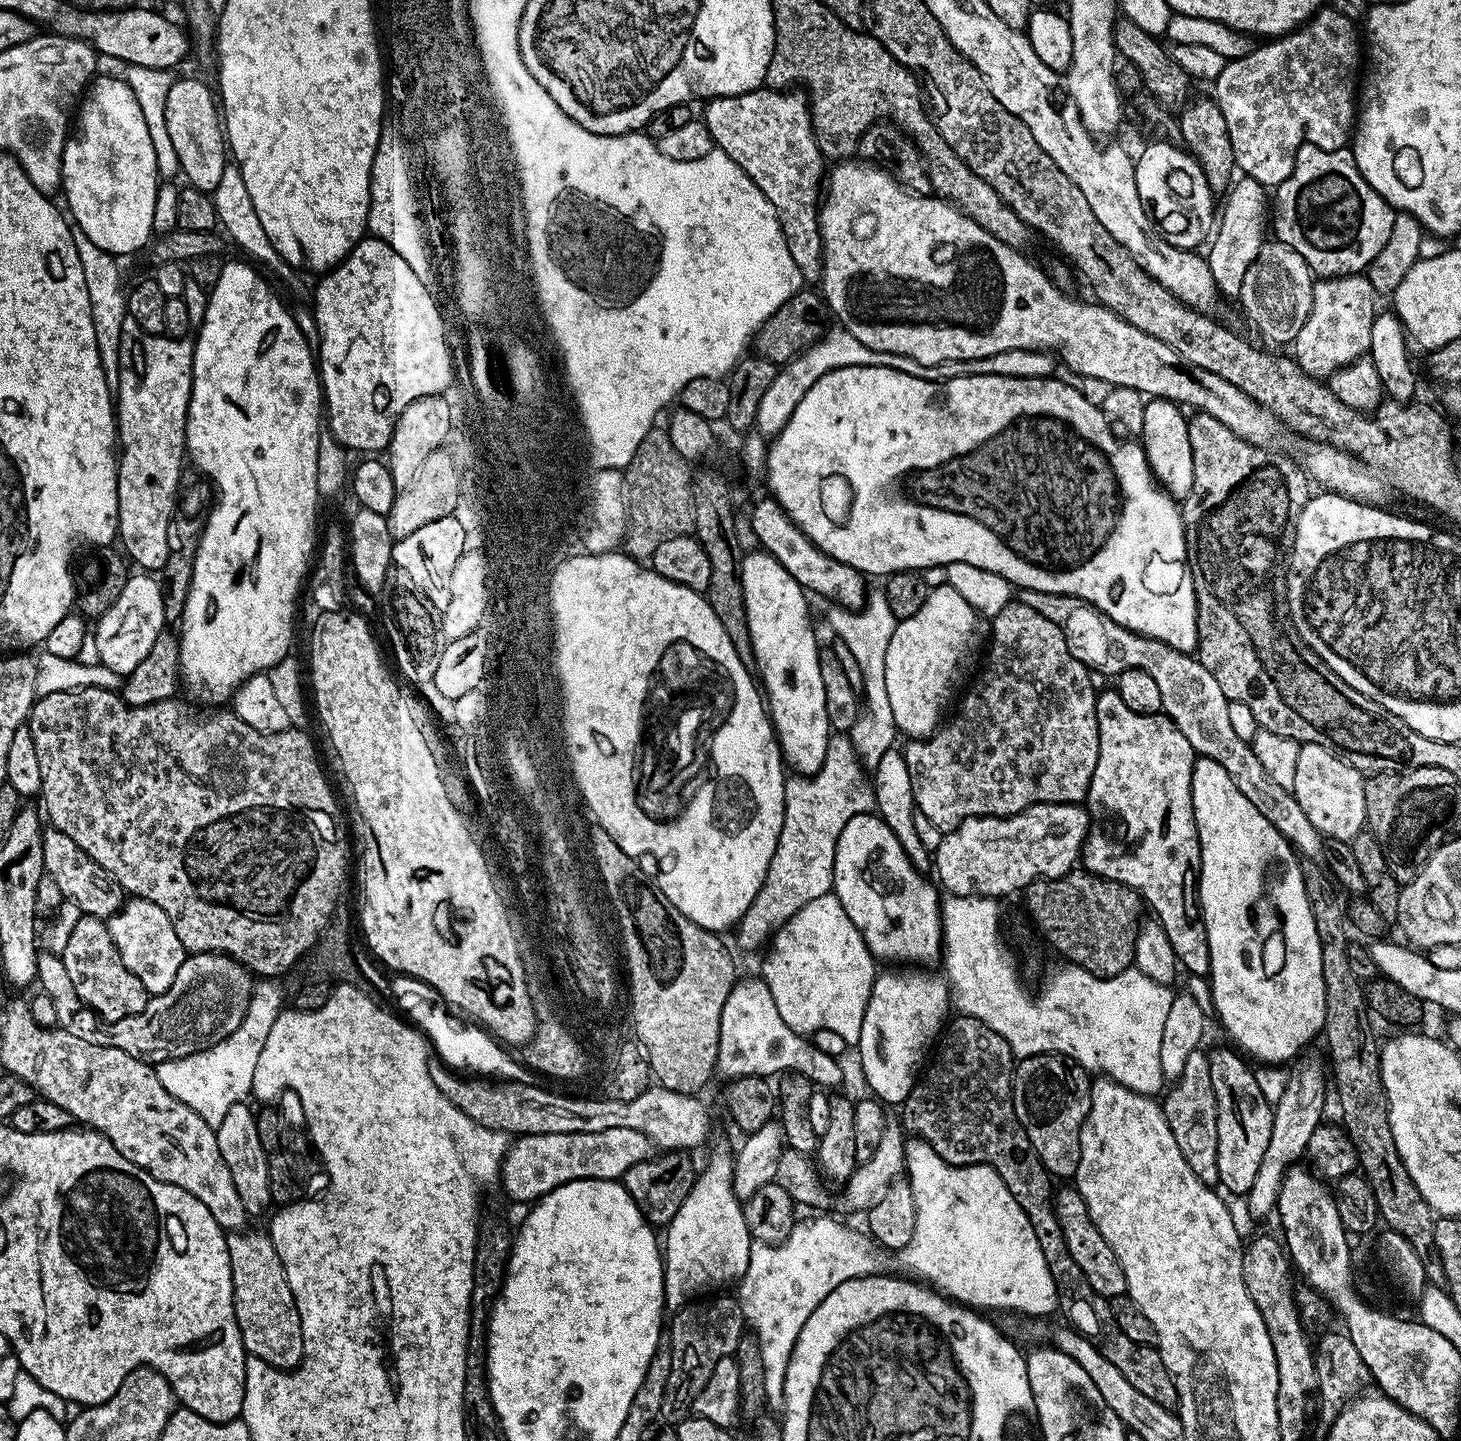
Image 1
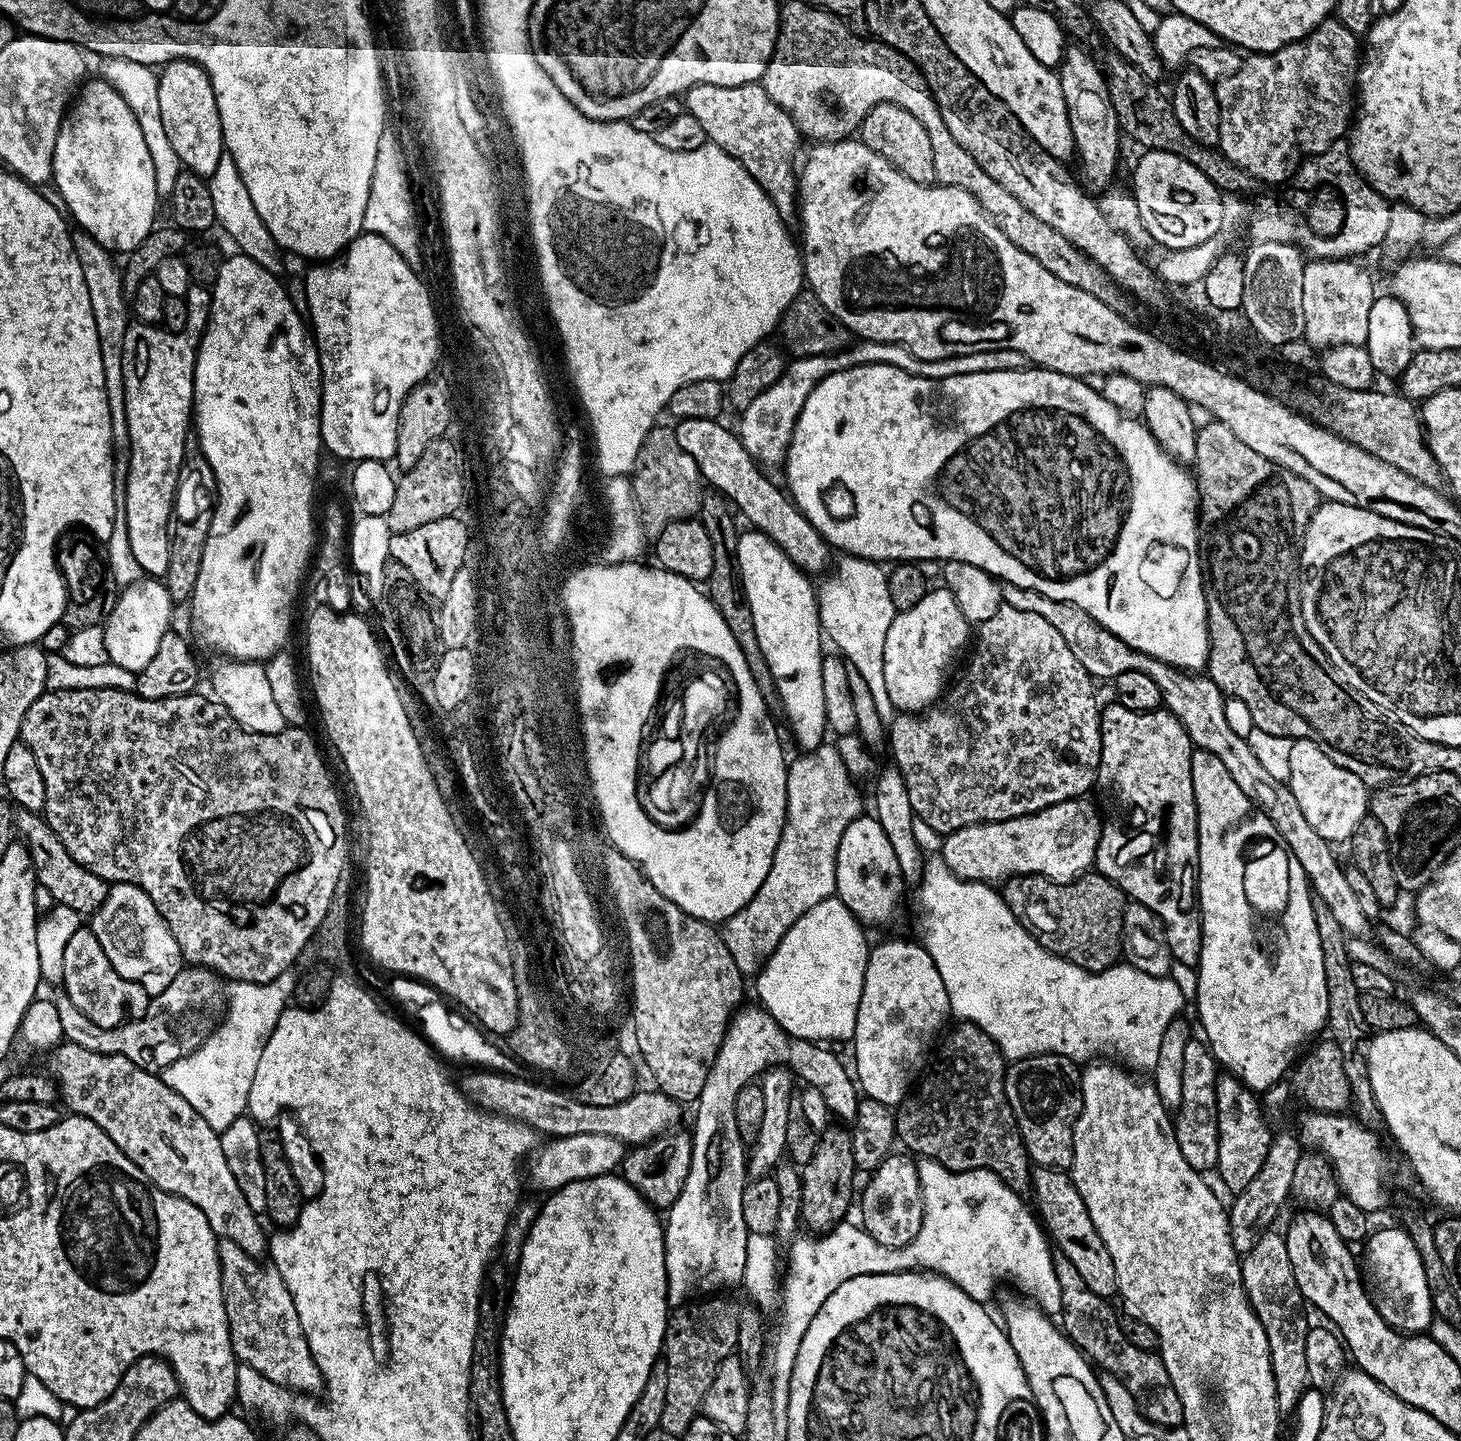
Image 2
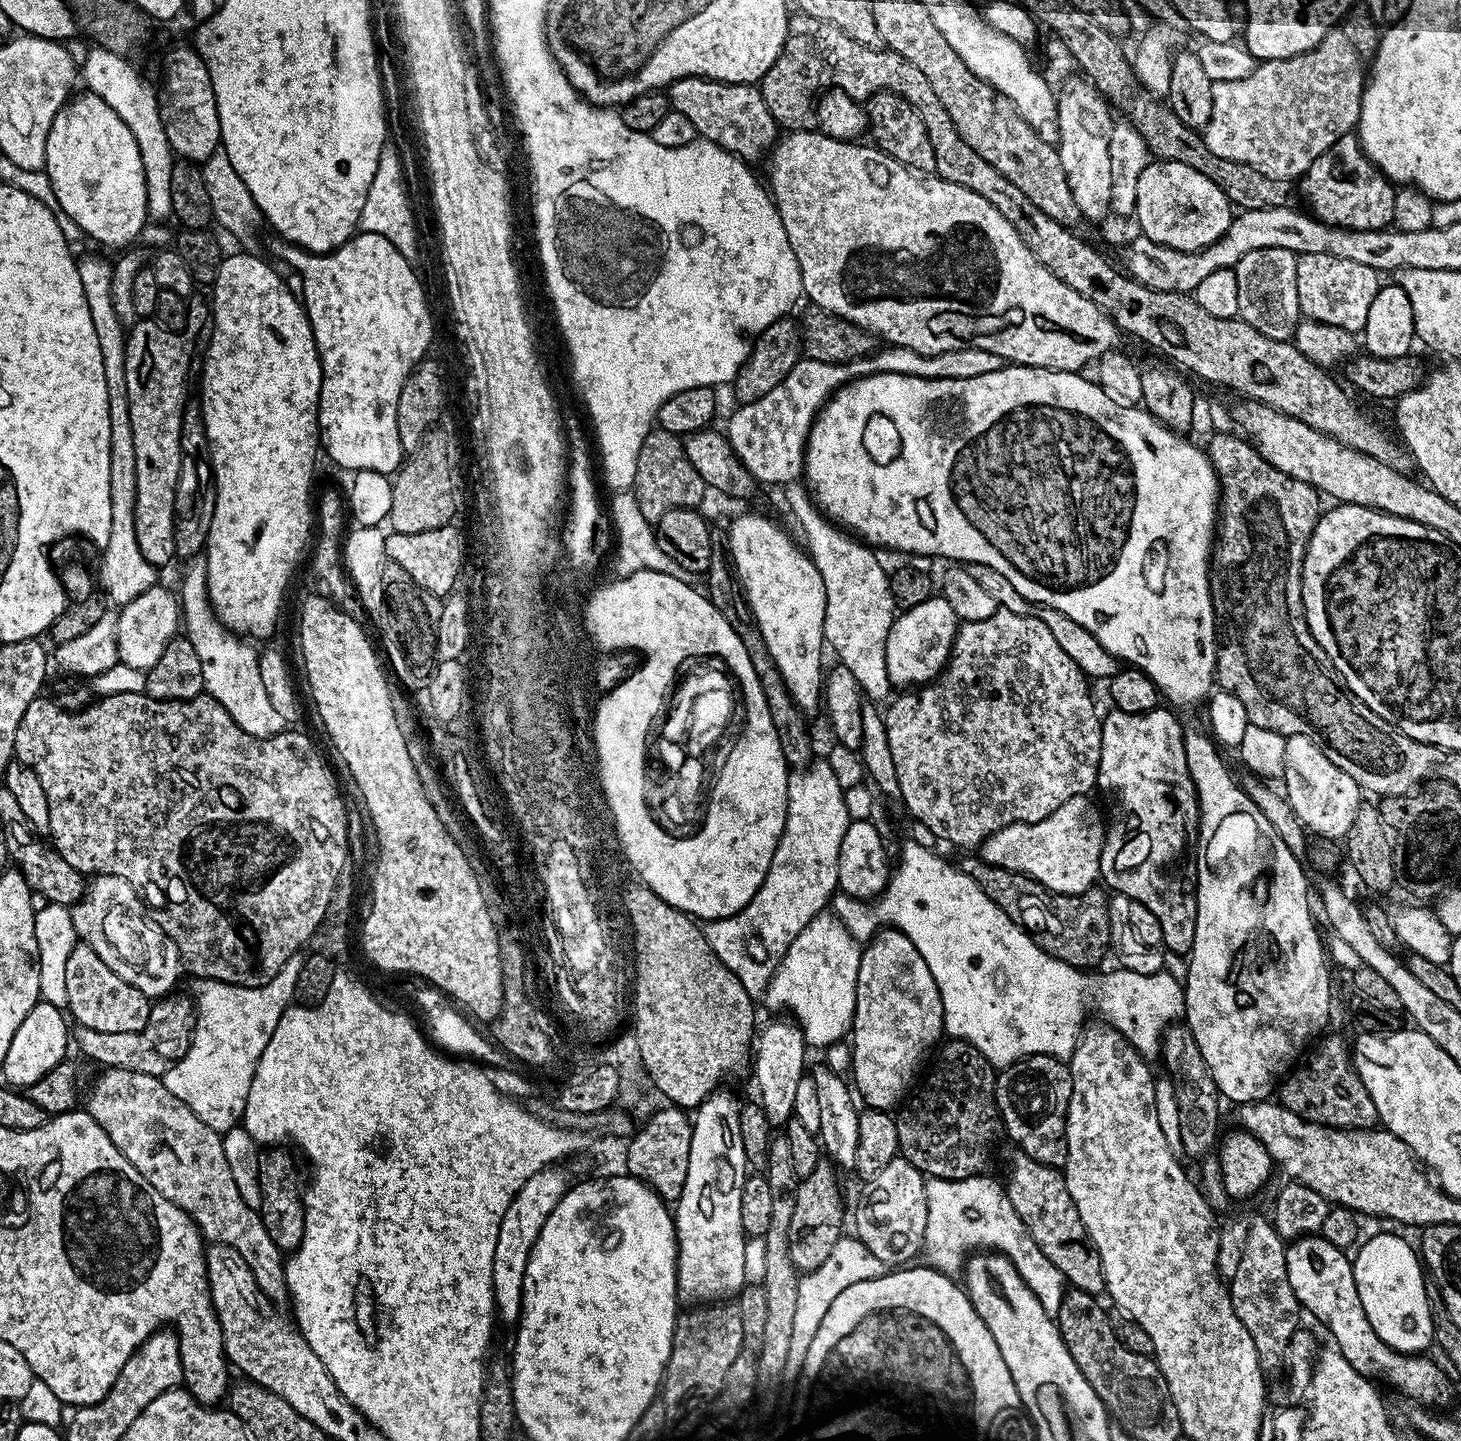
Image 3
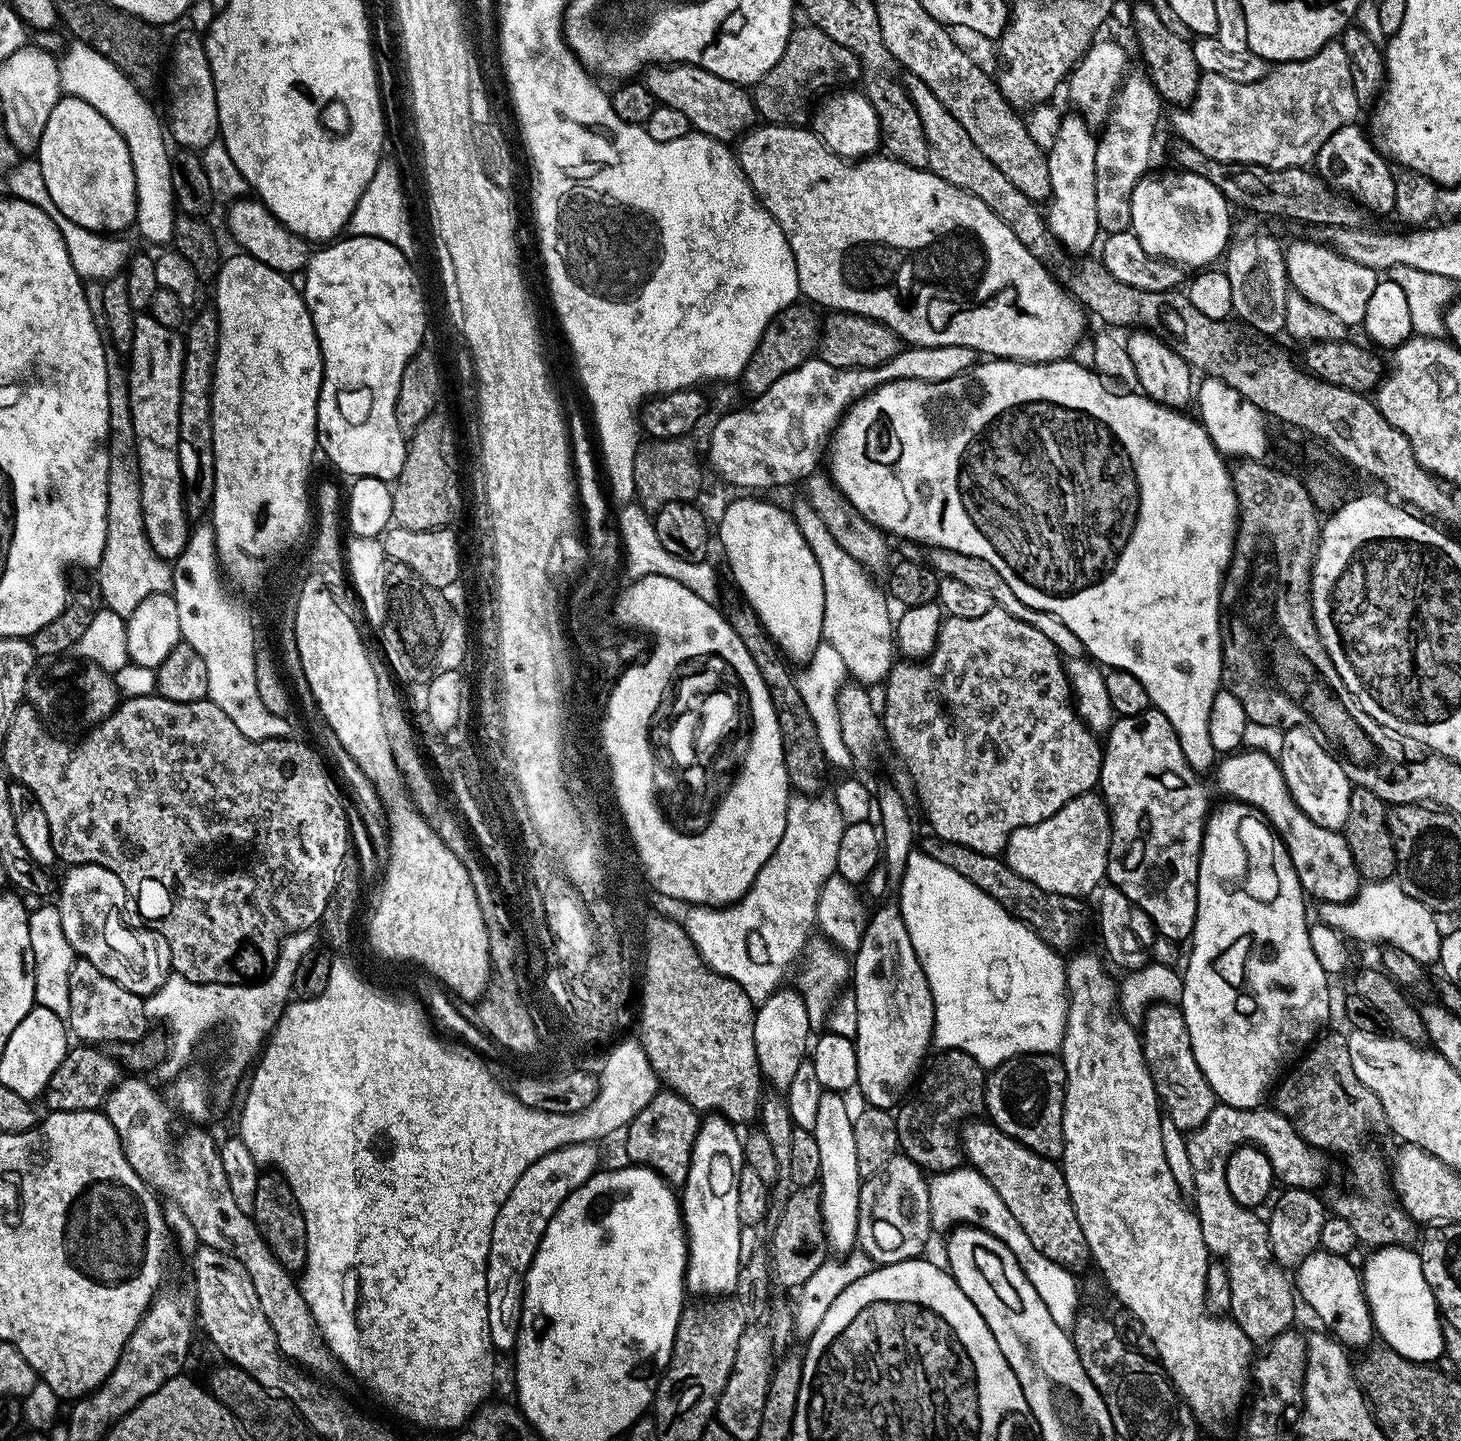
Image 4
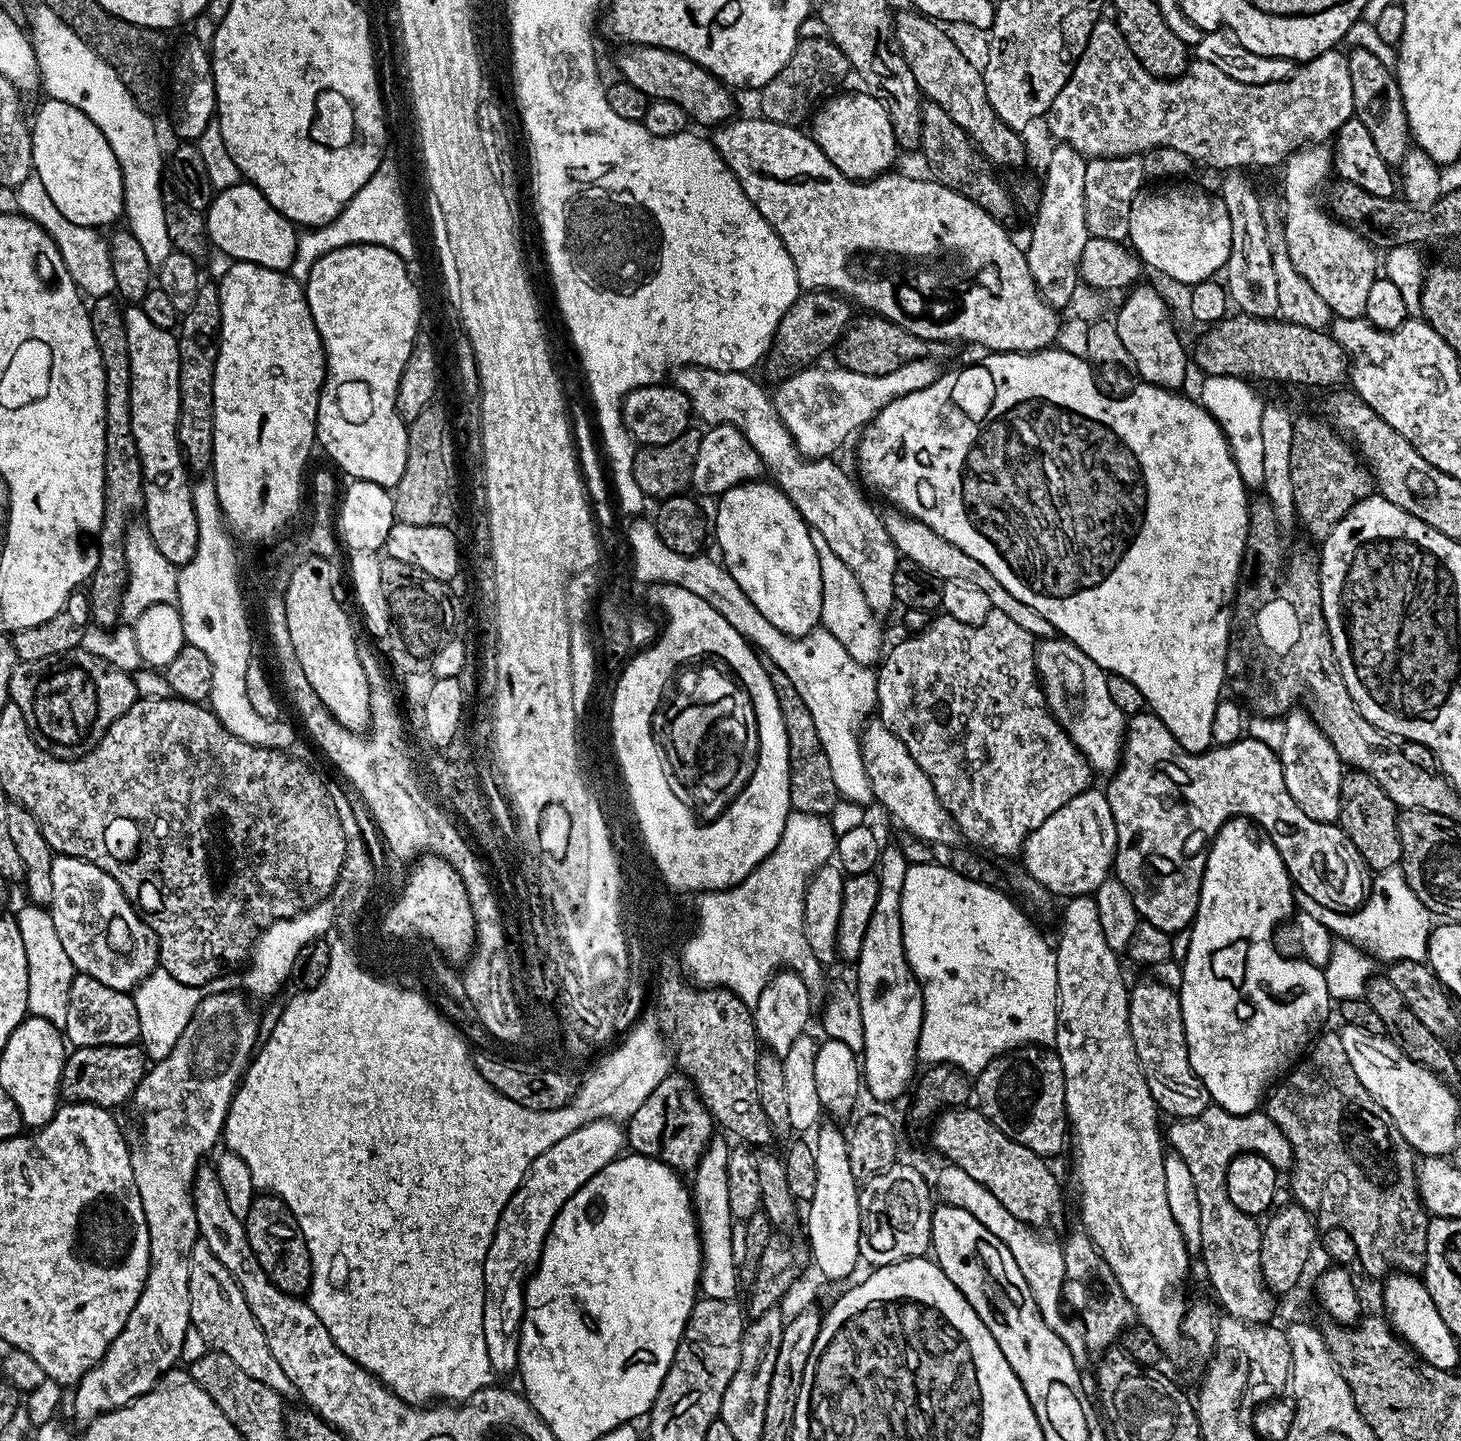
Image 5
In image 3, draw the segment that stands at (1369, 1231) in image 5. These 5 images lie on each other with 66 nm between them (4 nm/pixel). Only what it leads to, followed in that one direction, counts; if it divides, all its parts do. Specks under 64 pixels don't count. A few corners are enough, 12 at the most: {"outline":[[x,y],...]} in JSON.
{"outline":[[1321,1035],[1279,1103],[1327,1128],[1375,1129],[1349,1041]]}

